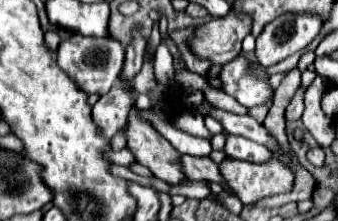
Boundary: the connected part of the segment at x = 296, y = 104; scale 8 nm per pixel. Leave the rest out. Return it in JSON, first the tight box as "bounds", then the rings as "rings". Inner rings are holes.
{"bounds":[285,87,305,121],"rings":[[[299,87],[297,93],[291,97],[291,103],[287,105],[287,111],[285,111],[285,119],[287,121],[301,119],[301,113],[303,113],[303,93],[305,93],[305,87]]]}

